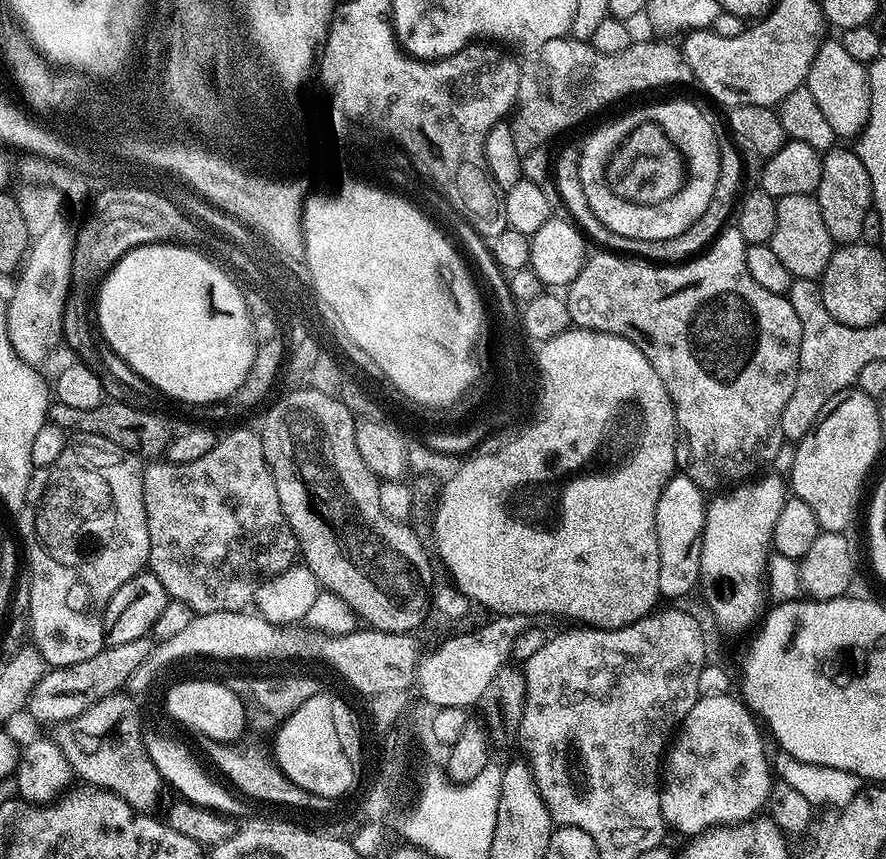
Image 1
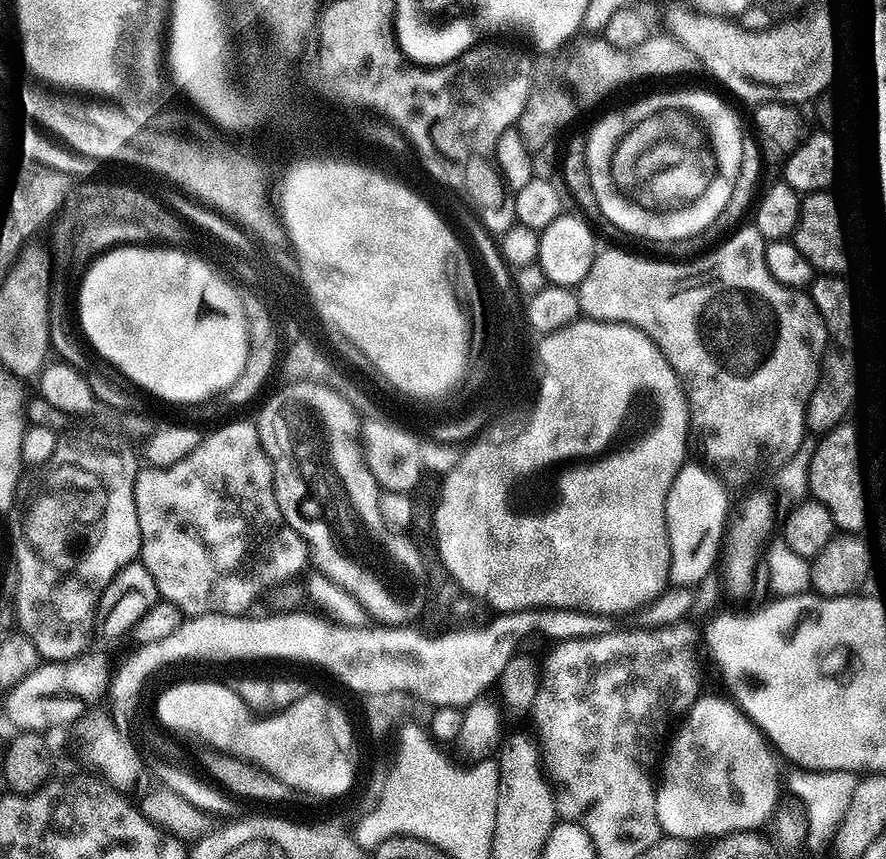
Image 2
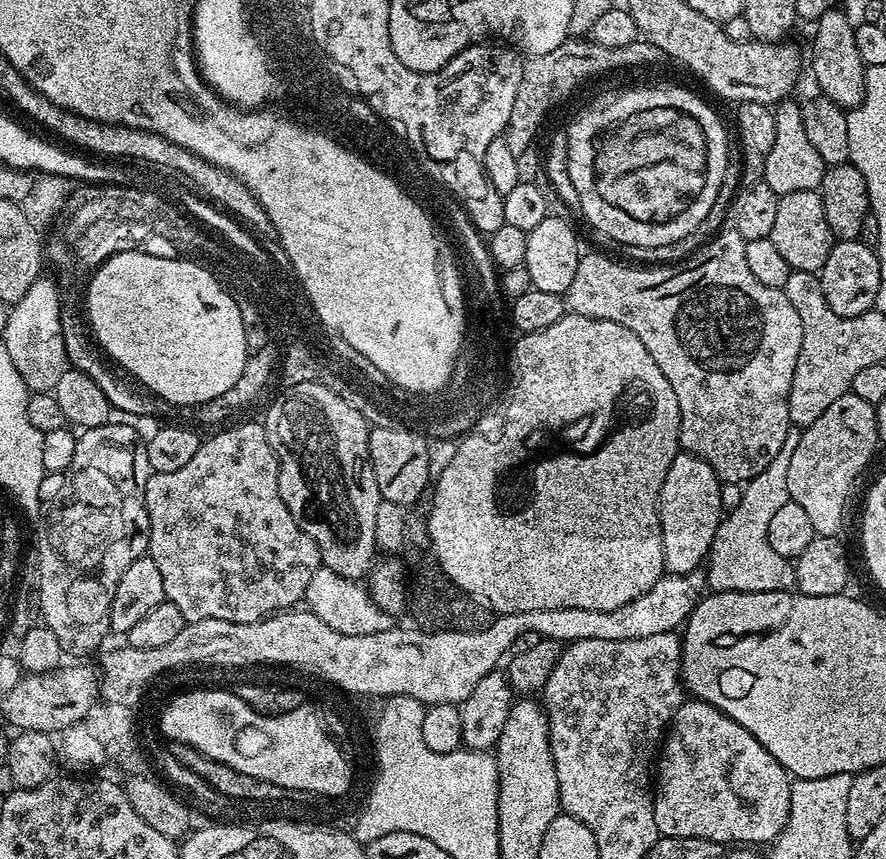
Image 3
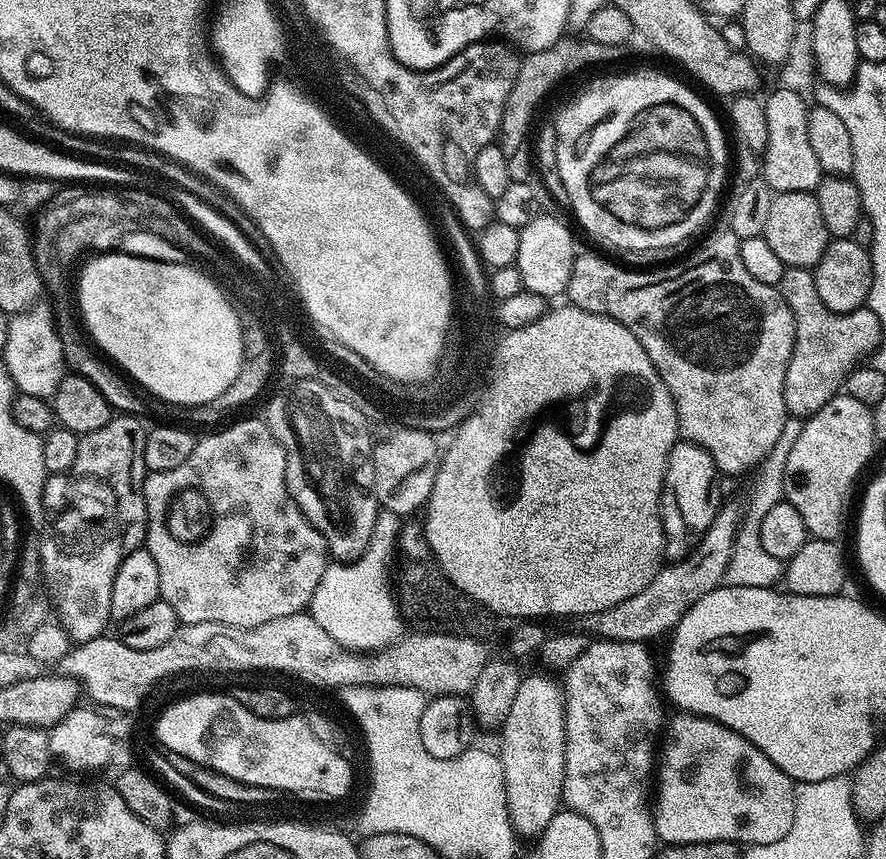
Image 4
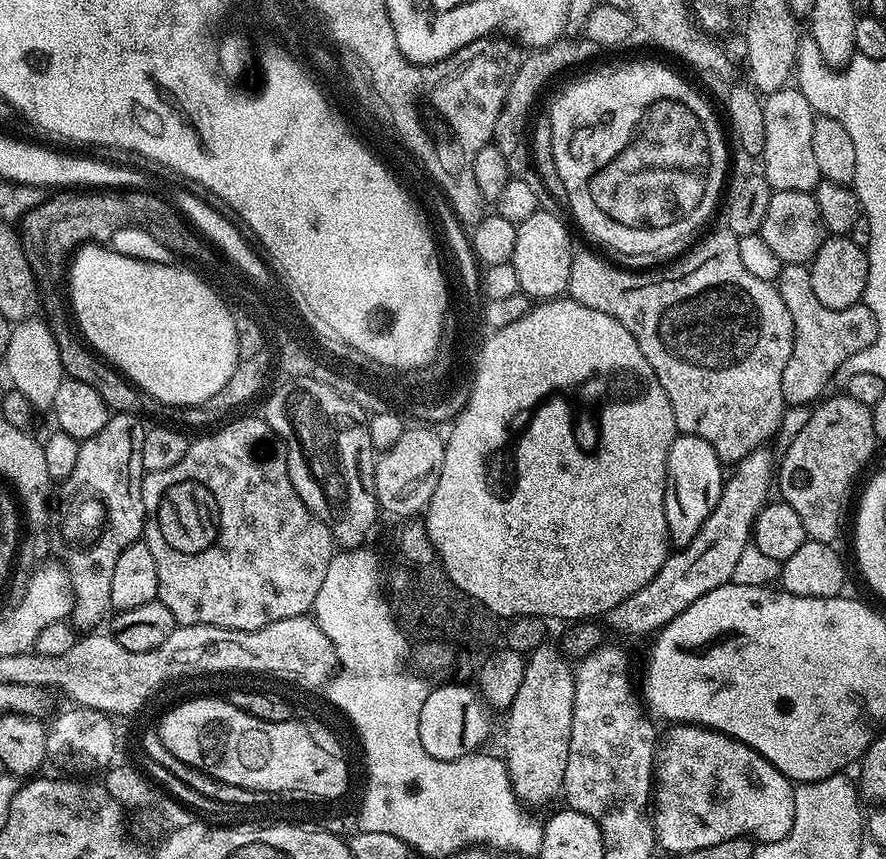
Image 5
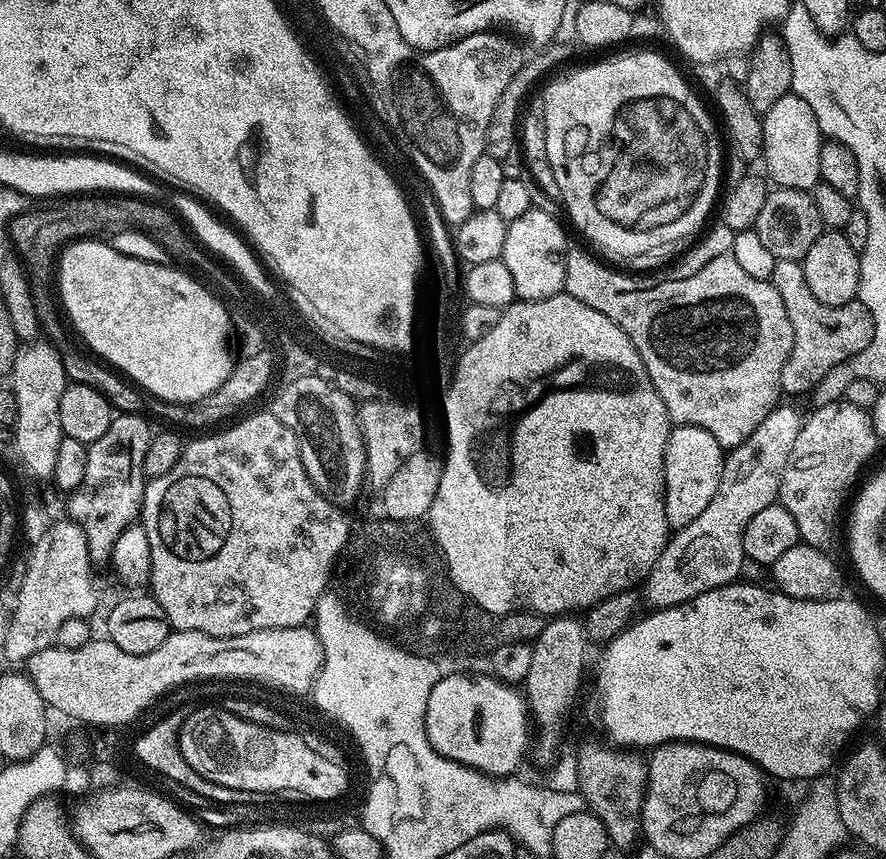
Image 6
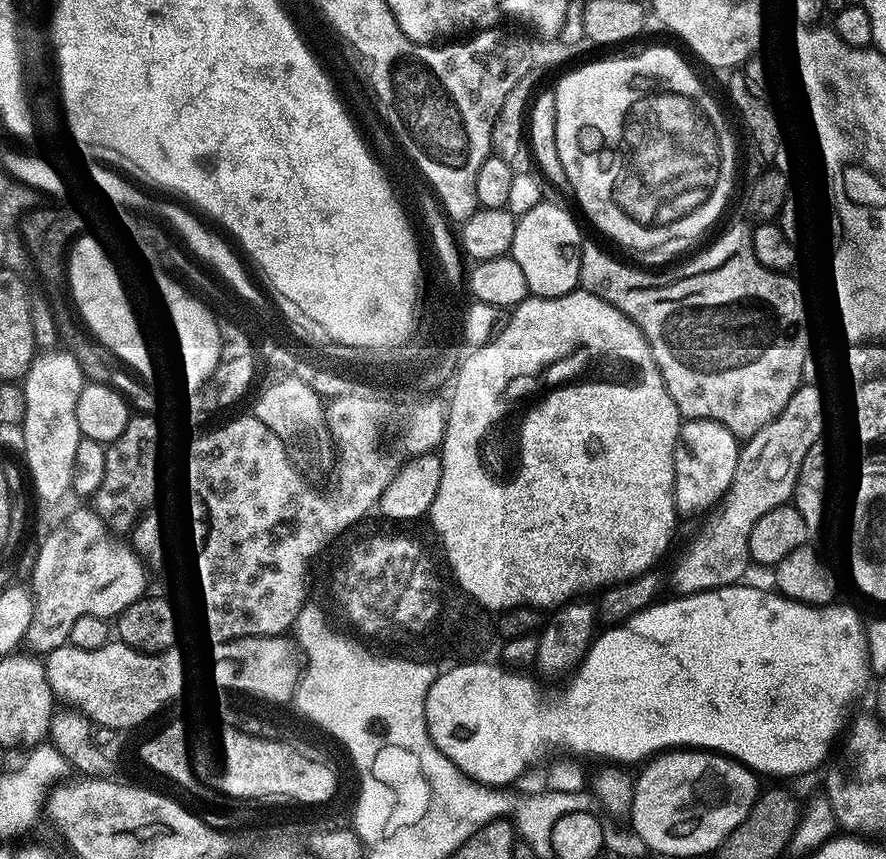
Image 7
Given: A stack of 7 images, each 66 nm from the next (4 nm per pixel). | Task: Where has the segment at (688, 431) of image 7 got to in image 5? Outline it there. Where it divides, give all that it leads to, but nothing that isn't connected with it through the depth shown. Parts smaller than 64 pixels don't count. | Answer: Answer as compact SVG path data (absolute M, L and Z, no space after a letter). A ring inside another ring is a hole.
M677 435L668 451L668 484L664 488L664 513L671 543L683 546L702 530L706 518L718 506L726 479L725 465L701 436Z

